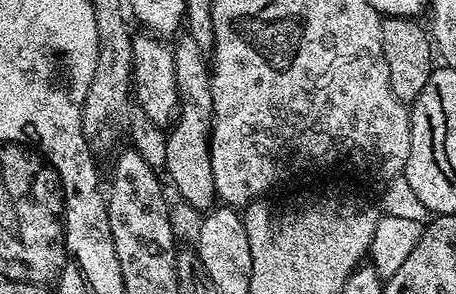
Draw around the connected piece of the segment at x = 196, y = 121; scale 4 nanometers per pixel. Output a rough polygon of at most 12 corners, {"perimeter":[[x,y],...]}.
{"perimeter":[[175,38],[180,111],[167,134],[175,196],[218,201],[208,142],[212,74],[198,43]]}

